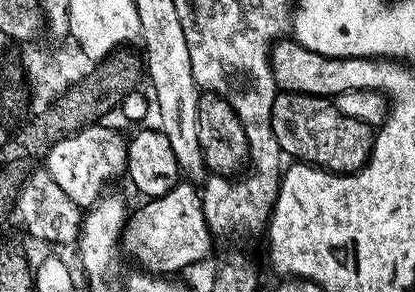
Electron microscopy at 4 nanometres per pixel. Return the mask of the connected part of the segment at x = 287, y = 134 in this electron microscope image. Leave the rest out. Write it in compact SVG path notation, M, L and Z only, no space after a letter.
M278 91L272 103L272 135L287 158L332 173L355 173L366 166L374 149L375 126L348 119L326 95Z

